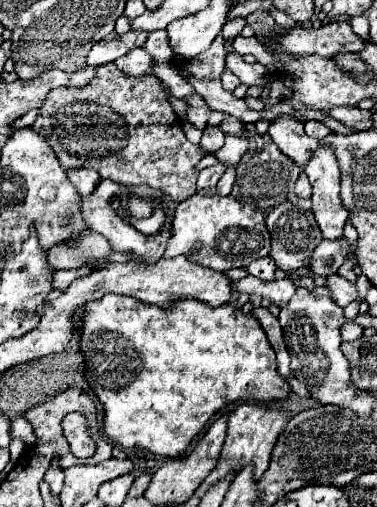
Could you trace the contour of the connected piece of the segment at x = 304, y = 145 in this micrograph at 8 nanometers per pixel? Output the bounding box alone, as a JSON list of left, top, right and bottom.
[268,116,320,166]

